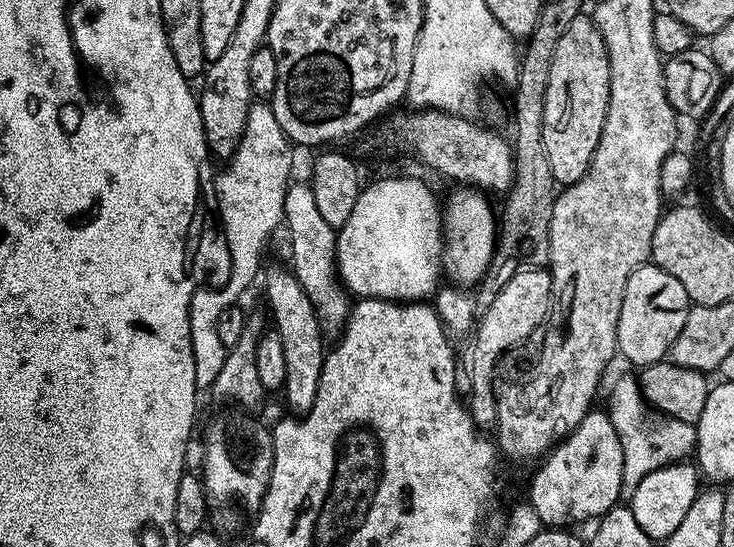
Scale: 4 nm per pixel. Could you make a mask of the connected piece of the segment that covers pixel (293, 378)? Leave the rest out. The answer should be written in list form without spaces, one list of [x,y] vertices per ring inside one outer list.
[[[291,267],[272,268],[263,273],[264,290],[268,294],[268,308],[272,311],[274,330],[278,338],[282,338],[282,346],[286,357],[286,382],[282,396],[288,399],[293,413],[303,414],[314,406],[314,398],[318,398],[318,382],[322,378],[322,366],[326,355],[324,348],[325,333],[318,322],[318,314],[314,314],[314,306],[310,298],[306,298],[306,290],[292,273]]]

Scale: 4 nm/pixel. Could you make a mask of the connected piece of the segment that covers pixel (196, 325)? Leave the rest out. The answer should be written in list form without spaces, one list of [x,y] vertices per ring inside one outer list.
[[[256,102],[248,112],[246,130],[240,145],[236,147],[236,152],[232,159],[227,161],[224,173],[219,173],[214,184],[214,208],[218,213],[218,224],[222,229],[222,240],[227,246],[228,260],[232,263],[232,269],[228,272],[228,281],[221,288],[208,288],[201,286],[190,298],[190,342],[194,350],[194,374],[196,383],[201,389],[211,389],[214,378],[218,378],[218,370],[222,370],[226,350],[218,338],[218,317],[222,315],[222,310],[226,306],[237,303],[240,295],[251,286],[257,283],[261,275],[260,255],[264,252],[264,247],[268,244],[268,239],[272,236],[272,231],[276,227],[281,227],[284,218],[284,203],[286,202],[286,190],[292,176],[292,151],[293,145],[290,143],[288,135],[278,126],[278,118],[274,118],[274,110],[271,103]]]

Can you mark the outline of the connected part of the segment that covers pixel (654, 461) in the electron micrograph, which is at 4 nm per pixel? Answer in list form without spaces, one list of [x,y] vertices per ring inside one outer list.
[[[632,376],[618,377],[612,384],[612,393],[609,394],[606,405],[608,417],[624,452],[622,488],[628,494],[651,471],[668,464],[687,461],[696,447],[696,425],[681,424],[679,420],[673,420],[671,415],[653,410],[642,391],[641,381],[637,377],[636,380]]]

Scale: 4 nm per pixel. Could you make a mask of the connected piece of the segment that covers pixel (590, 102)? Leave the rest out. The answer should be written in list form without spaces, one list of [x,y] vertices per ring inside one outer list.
[[[577,14],[560,33],[552,53],[552,65],[548,71],[546,86],[546,106],[544,107],[544,125],[542,126],[542,142],[544,156],[550,162],[550,170],[554,174],[557,185],[577,184],[592,165],[594,150],[602,138],[604,119],[608,113],[610,98],[610,62],[604,36],[598,34],[598,26],[592,23],[588,14]]]

